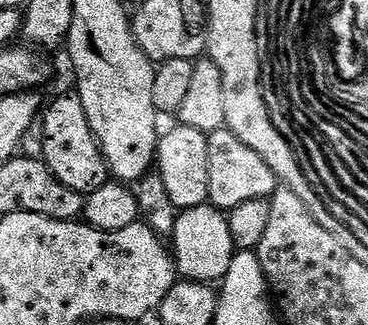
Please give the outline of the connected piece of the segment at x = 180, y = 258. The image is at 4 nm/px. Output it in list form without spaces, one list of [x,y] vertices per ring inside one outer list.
[[[209,203],[181,211],[171,236],[171,250],[181,279],[210,285],[224,279],[235,254],[228,214]]]

